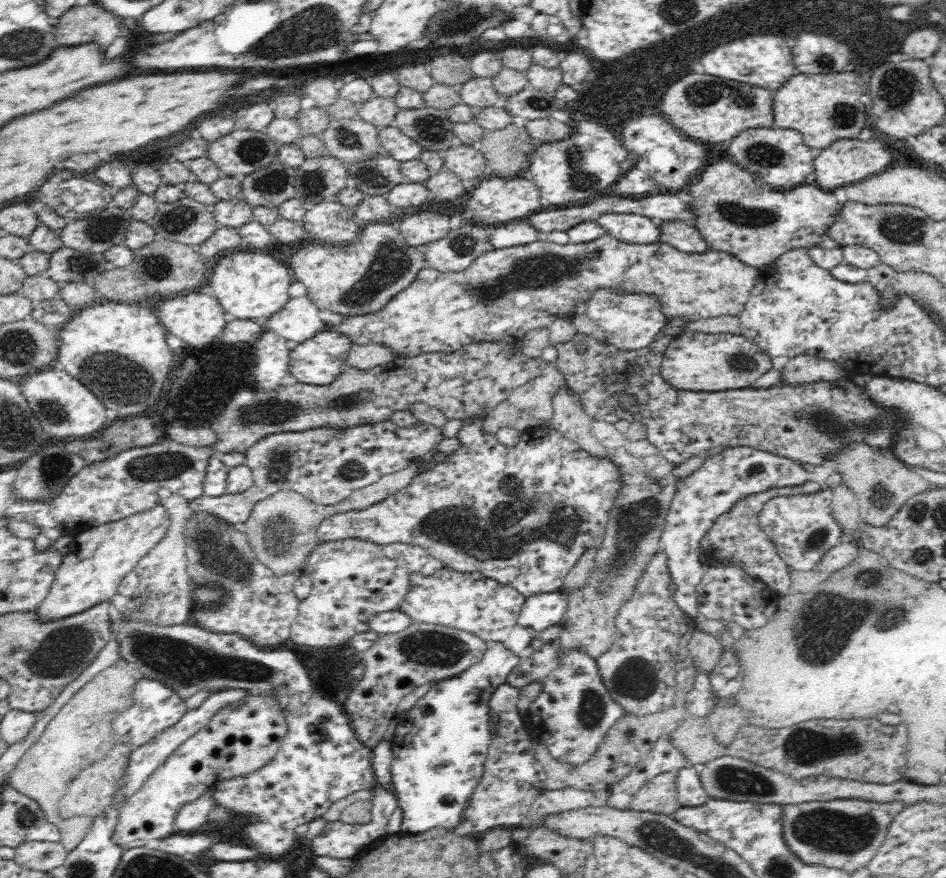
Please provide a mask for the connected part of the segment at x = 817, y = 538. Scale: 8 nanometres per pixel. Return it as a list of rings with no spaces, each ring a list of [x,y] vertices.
[[[826,488],[814,494],[772,498],[760,511],[761,530],[791,570],[814,569],[830,548],[841,543],[843,533],[832,516],[832,498],[833,492]]]

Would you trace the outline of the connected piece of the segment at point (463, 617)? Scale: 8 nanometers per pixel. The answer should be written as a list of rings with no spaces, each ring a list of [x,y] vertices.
[[[444,567],[431,575],[414,573],[410,576],[411,589],[398,611],[379,612],[369,622],[369,630],[380,635],[396,634],[412,623],[449,626],[482,638],[486,643],[506,642],[517,624],[527,600],[515,588],[500,584],[492,578],[474,580],[472,573],[453,571]]]

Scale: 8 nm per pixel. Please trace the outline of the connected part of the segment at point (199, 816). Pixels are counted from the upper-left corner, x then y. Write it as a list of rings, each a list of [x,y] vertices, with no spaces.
[[[213,789],[208,790],[200,798],[179,808],[175,816],[175,828],[178,833],[188,834],[192,830],[204,828],[208,812],[216,803],[212,794]]]

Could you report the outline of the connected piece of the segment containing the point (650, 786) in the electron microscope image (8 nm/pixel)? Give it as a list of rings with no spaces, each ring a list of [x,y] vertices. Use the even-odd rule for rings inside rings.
[[[676,771],[664,772],[645,782],[628,804],[629,808],[635,811],[672,815],[679,808],[676,776]]]

